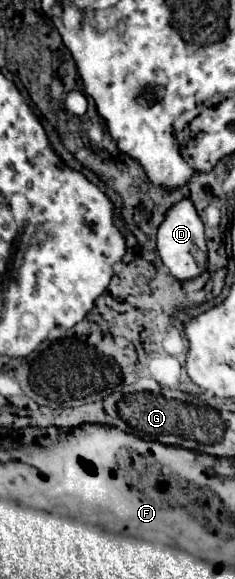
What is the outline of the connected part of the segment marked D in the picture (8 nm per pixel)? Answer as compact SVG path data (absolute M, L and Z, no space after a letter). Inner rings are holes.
M182 198L180 202L172 204L166 210L166 216L164 216L162 224L158 226L158 254L164 262L164 266L168 268L168 272L178 280L190 280L206 268L208 250L206 250L206 238L204 238L204 224L190 198ZM196 250L200 250L200 266L194 260Z

